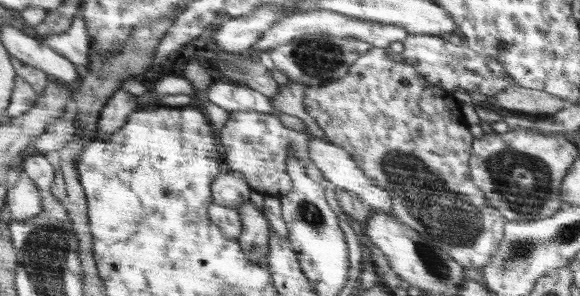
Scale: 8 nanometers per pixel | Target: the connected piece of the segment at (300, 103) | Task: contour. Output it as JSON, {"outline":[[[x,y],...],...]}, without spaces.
{"outline":[[[288,83],[288,85],[280,85],[278,89],[278,95],[270,96],[269,100],[273,105],[273,109],[277,109],[279,113],[286,113],[286,115],[294,115],[298,119],[302,119],[305,123],[307,130],[309,130],[311,136],[326,139],[324,131],[320,129],[320,126],[306,111],[304,107],[304,89],[306,85],[300,85],[300,83]]]}

